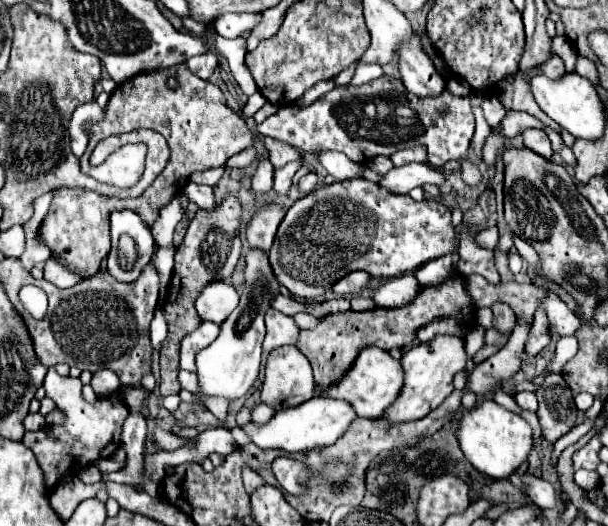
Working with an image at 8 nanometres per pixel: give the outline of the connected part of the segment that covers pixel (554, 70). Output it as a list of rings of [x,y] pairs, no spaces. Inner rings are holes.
[[[555,55],[555,57],[551,57],[545,65],[541,65],[539,69],[529,71],[529,73],[527,73],[527,77],[533,77],[533,75],[537,75],[537,73],[543,73],[543,75],[547,75],[549,79],[557,81],[557,79],[561,79],[567,71],[565,71],[565,63],[563,63],[563,59]]]

